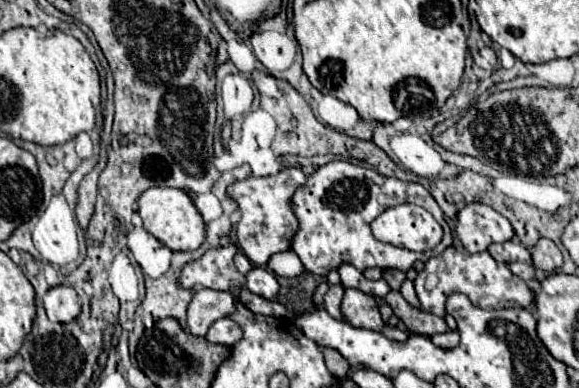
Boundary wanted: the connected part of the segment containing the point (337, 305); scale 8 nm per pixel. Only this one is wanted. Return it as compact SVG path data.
M329 285L329 291L325 293L325 309L329 311L331 317L339 319L339 321L345 321L343 313L341 313L341 299L343 299L343 285Z

